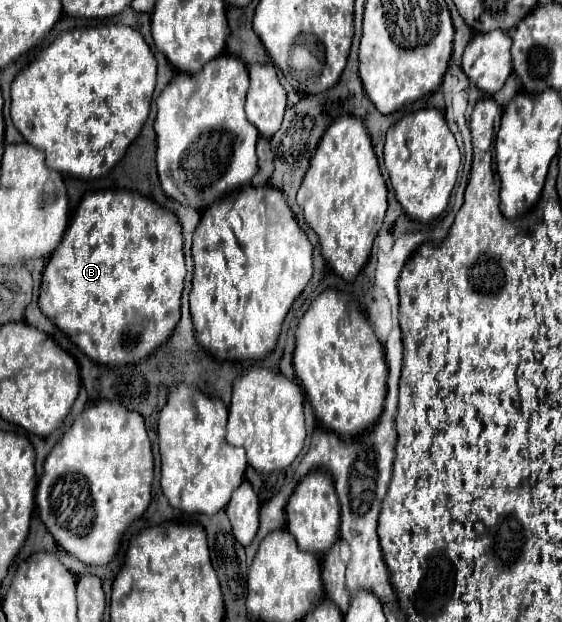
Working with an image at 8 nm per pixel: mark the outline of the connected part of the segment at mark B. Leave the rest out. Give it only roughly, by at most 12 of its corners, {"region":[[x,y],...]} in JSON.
{"region":[[88,193],[40,309],[94,363],[166,343],[186,275],[178,217]]}

